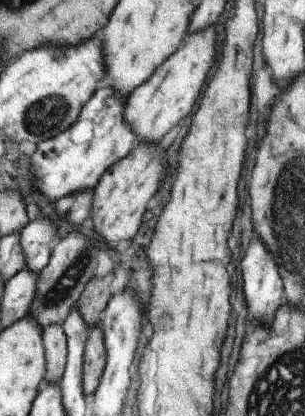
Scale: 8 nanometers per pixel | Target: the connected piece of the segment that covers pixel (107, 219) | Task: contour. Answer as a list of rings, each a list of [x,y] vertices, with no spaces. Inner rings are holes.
[[[139,143],[122,159],[110,166],[93,189],[93,203],[89,209],[92,231],[99,235],[109,249],[128,244],[141,225],[141,219],[151,195],[155,195],[165,177],[165,151],[157,143]]]

